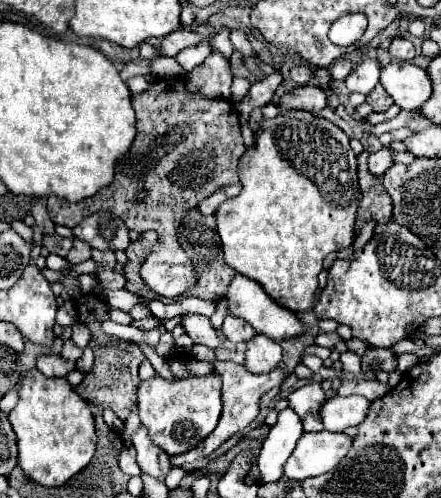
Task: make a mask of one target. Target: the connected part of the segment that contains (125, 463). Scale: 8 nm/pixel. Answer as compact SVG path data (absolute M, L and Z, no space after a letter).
M124 447L124 449L122 449L120 467L122 467L122 471L124 471L126 475L136 475L136 477L142 475L142 471L140 471L136 459L134 459L134 447Z

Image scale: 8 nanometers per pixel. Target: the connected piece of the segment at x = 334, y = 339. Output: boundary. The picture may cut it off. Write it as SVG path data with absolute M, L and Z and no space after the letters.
M334 331L334 333L320 333L320 335L316 337L316 345L320 345L320 347L330 347L330 349L334 349L338 341L342 341L342 337L340 337L336 331Z

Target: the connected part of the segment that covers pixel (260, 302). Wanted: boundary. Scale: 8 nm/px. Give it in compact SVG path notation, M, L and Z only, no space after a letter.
M236 275L234 281L230 283L228 291L226 291L226 299L228 299L228 311L246 319L258 333L264 333L266 337L274 339L274 341L284 341L284 339L296 339L302 337L308 329L304 327L304 323L296 317L296 313L280 307L274 303L274 299L270 299L270 295L266 295L266 291L252 279L246 279L244 275Z

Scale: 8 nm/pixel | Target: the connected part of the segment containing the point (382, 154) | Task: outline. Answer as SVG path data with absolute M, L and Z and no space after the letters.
M382 147L380 151L376 151L376 153L372 153L370 155L370 161L368 161L368 167L370 167L370 171L374 173L374 175L384 175L384 171L390 167L388 165L388 147Z

